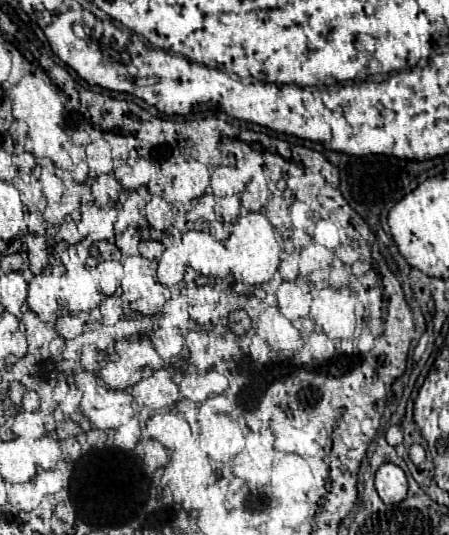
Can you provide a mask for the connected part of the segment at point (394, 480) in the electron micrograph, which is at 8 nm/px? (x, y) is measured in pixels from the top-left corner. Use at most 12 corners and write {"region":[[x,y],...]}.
{"region":[[394,463],[376,471],[376,491],[384,503],[406,499],[408,481]]}

